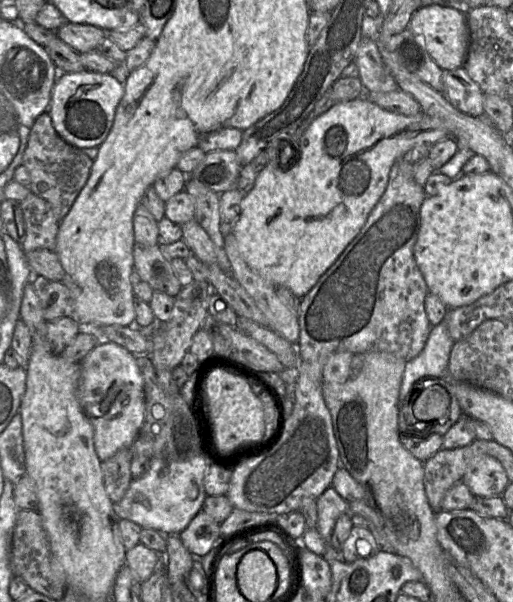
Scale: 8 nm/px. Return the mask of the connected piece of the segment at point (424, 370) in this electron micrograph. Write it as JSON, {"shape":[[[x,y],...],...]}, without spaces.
{"shape":[[[446,317],[437,326],[431,326],[430,334],[422,352],[406,362],[403,373],[402,383],[399,392],[398,405],[400,408],[404,405],[406,395],[413,384],[425,377],[447,377],[449,375],[449,358],[454,340],[451,338]]]}

